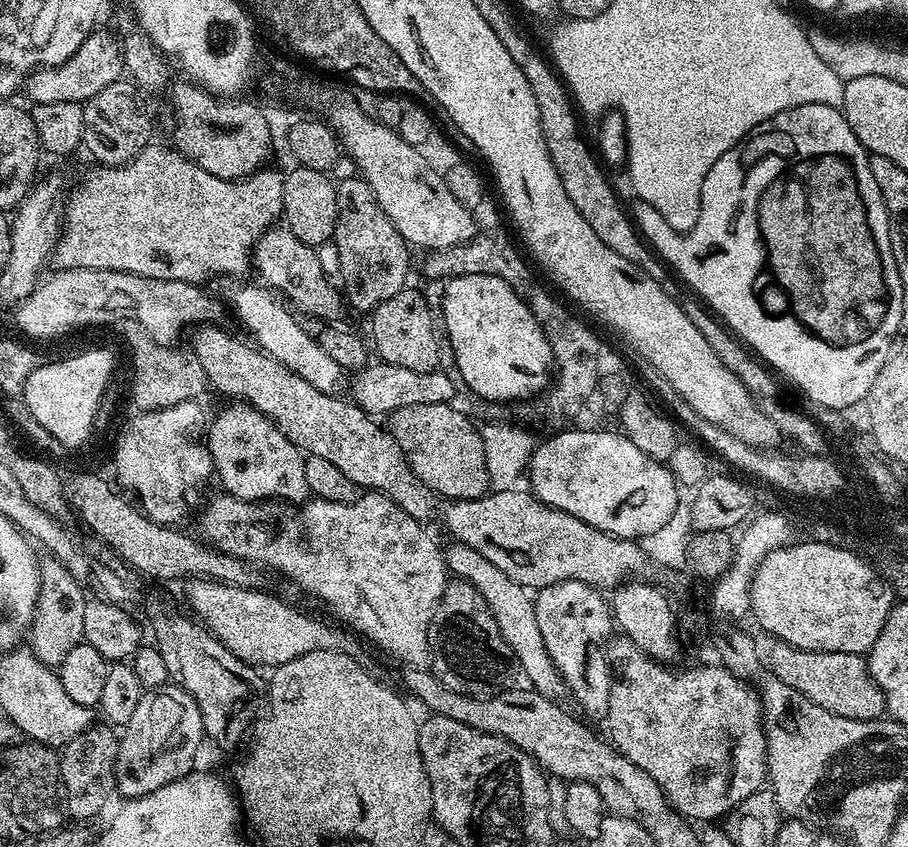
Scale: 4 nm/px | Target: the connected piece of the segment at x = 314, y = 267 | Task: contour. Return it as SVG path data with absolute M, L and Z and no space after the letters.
M274 226L260 236L252 250L252 263L254 272L261 276L259 279L273 289L278 286L290 288L292 280L293 289L298 290L303 284L309 285L309 313L321 316L324 322L332 322L340 312L340 300L342 304L342 292L327 280L324 266L317 254L319 252L313 245L304 244L287 226Z

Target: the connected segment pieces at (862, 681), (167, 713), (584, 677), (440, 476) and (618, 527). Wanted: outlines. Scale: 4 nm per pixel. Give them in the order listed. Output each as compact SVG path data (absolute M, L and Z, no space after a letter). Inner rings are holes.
M773 643L773 648L766 652L766 668L786 686L794 686L798 694L810 698L813 709L824 714L838 714L842 718L855 720L878 720L885 715L884 695L868 673L868 661L859 652L819 652L818 650L802 650L789 644Z
M171 682L163 684L161 688L145 691L138 706L134 706L130 722L121 732L124 733L121 736L119 733L116 744L114 788L124 798L145 796L188 775L200 743L206 740L198 702L190 698L185 688Z
M563 580L554 586L539 589L535 593L534 603L542 640L563 680L563 687L568 692L572 691L573 698L580 703L580 708L586 715L603 717L608 711L612 673L610 665L602 664L600 662L602 658L598 658L596 652L598 645L607 641L614 632L606 630L614 628L614 621L605 593L599 588L591 588L586 582ZM600 630L602 630L602 642Z
M451 403L402 406L402 410L393 412L387 417L386 427L392 433L394 442L398 442L410 470L418 474L420 481L431 492L439 493L441 484L444 487L445 497L453 500L473 500L487 495L491 487L485 464L485 446L482 445L481 434L475 423L472 424L464 413L452 407Z
M580 428L563 431L549 440L541 439L532 451L526 480L532 483L530 491L537 500L560 508L566 514L574 514L574 518L622 540L639 541L641 537L661 529L678 512L677 480L663 463L642 454L642 450L638 450L638 446L634 446L628 436L619 431Z

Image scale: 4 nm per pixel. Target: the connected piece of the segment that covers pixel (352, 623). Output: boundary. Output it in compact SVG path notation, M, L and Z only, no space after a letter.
M371 490L349 504L312 498L299 510L287 502L261 502L219 495L208 505L205 503L204 513L203 508L199 513L199 535L213 548L251 560L273 573L281 572L290 583L321 600L337 616L337 621L345 620L340 622L361 637L369 636L382 651L401 660L401 665L422 668L429 663L428 631L436 604L450 582L450 573L441 545L432 541L421 521L410 518L410 514L389 496Z

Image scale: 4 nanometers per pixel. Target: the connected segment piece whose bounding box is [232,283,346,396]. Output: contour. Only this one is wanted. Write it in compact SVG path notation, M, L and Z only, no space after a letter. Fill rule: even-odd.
M244 284L232 292L232 308L236 311L237 318L244 323L245 330L249 332L247 335L251 343L267 356L273 356L278 362L282 362L282 366L294 370L298 378L306 378L310 386L318 386L322 394L340 396L340 383L346 376L346 369L322 350L317 337L312 332L308 333L292 317L293 311L286 304L285 307L280 301L275 300L278 298L267 287L256 284Z

